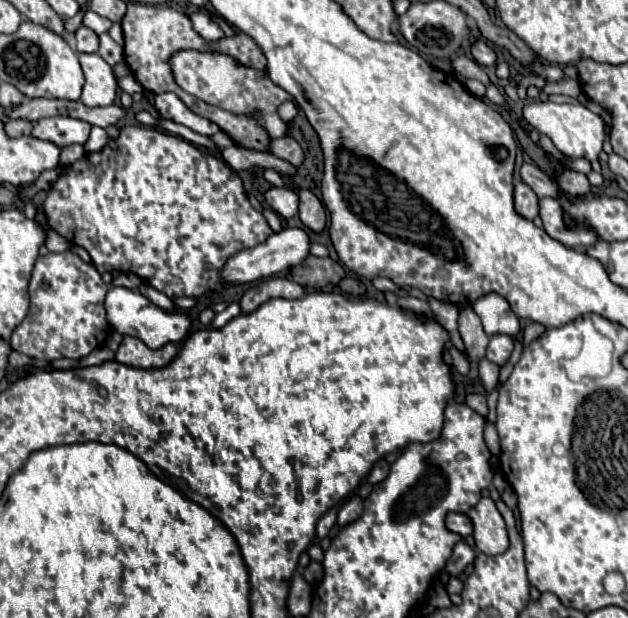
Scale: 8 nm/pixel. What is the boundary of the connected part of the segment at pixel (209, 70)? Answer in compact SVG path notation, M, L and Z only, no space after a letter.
M195 49L175 51L175 55L171 55L169 59L169 65L177 85L187 93L195 95L197 99L203 99L209 105L217 105L237 115L251 115L259 125L263 125L271 139L286 135L287 124L277 117L277 105L291 99L291 95L281 87L277 87L275 83L271 83L265 69L245 67L239 61L231 59L231 55L213 51L195 51Z

